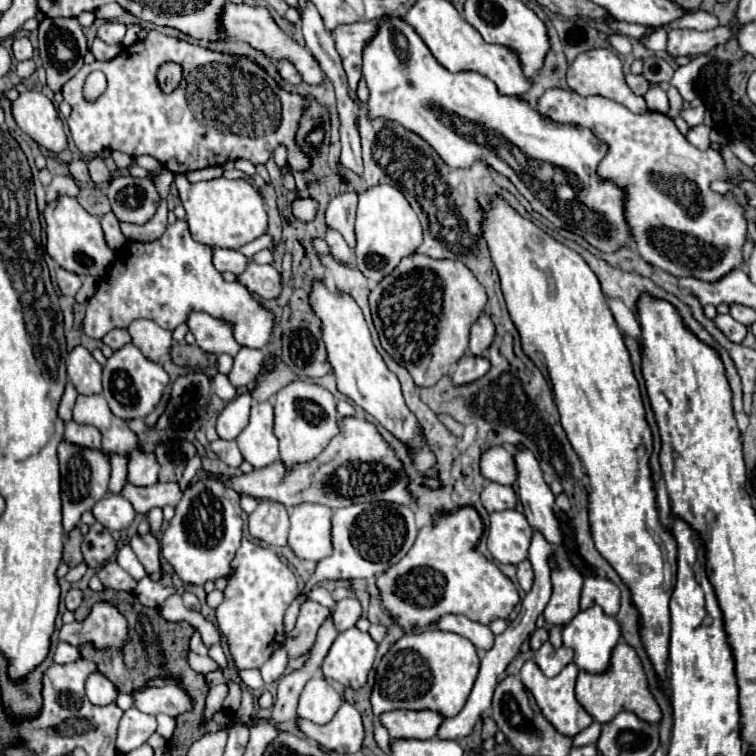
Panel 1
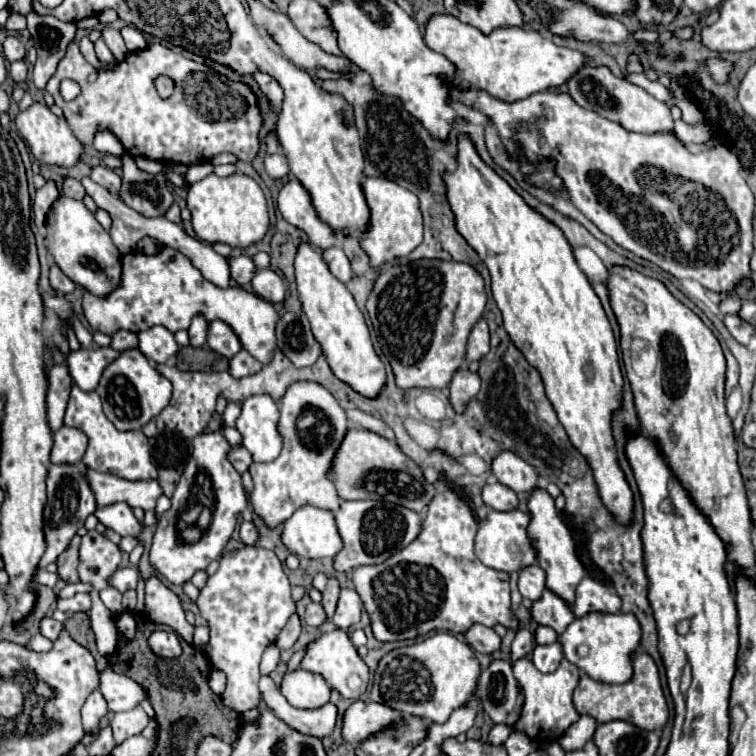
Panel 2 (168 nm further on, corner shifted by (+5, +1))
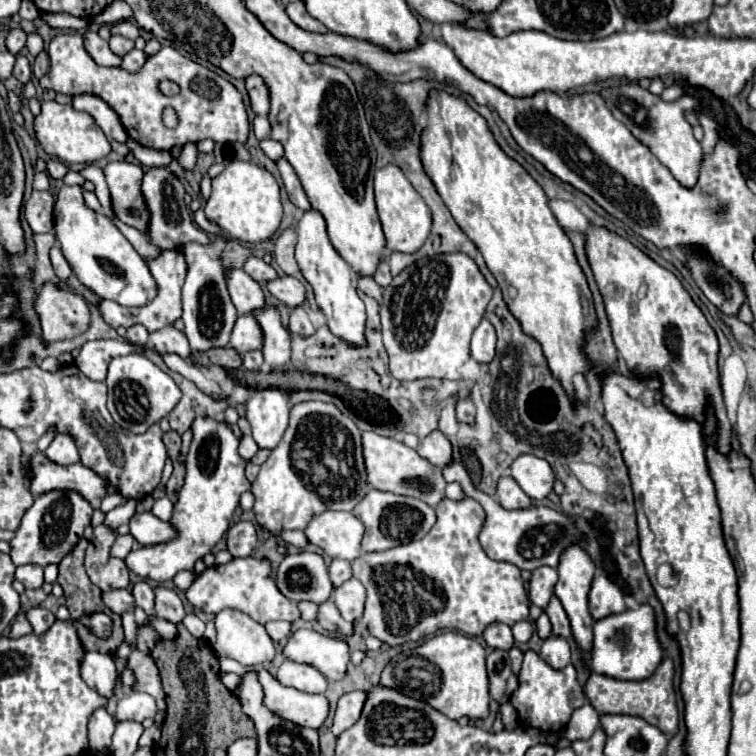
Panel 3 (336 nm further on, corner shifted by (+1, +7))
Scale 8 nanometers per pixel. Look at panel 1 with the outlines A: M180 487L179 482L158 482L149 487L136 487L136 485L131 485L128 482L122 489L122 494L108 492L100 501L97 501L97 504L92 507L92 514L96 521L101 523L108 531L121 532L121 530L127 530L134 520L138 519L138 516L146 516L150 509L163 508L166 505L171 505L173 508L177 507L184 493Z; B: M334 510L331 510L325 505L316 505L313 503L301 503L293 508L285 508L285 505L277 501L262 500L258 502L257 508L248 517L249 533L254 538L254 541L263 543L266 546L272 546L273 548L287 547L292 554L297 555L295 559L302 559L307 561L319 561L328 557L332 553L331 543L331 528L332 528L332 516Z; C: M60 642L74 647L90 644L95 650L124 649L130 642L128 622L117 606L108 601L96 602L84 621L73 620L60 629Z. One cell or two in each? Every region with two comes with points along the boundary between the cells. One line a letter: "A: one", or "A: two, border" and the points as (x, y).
A: two, border (121, 495), (132, 505), (138, 515)
B: two, border (289, 509), (287, 511), (289, 518), (287, 546)
C: one

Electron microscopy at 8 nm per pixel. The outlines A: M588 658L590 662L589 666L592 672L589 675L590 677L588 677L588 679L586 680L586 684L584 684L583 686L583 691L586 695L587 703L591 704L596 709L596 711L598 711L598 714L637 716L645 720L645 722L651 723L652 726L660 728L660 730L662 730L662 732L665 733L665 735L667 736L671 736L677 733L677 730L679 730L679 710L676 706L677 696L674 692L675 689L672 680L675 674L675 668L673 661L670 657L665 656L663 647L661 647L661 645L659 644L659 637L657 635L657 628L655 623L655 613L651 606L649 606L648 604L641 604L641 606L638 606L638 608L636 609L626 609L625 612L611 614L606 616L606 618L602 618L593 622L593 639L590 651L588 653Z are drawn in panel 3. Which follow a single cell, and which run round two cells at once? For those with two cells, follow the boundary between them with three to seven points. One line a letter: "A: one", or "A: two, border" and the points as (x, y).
A: two, border (665, 656), (657, 664), (653, 672), (642, 679), (618, 679), (592, 671)

